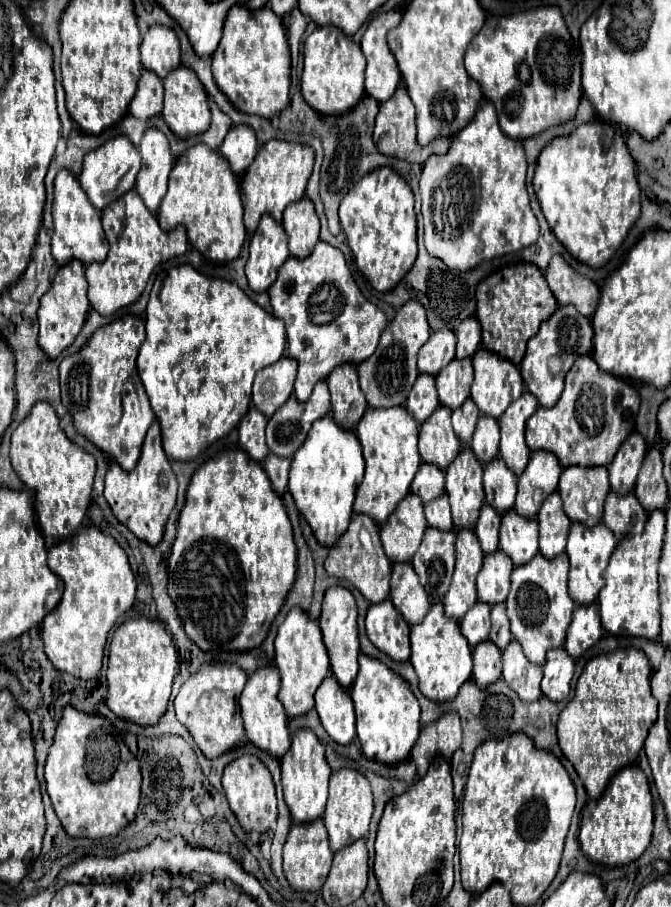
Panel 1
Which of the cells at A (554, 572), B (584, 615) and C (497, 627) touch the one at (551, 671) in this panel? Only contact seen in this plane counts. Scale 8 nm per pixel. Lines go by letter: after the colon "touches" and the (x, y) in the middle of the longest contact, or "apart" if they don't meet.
A: touches (548, 650)
B: touches (568, 653)
C: apart

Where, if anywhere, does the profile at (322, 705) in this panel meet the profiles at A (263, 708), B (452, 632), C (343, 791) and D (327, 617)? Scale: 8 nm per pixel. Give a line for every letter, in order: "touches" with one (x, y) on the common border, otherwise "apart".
A: apart
B: apart
C: apart
D: touches (339, 683)

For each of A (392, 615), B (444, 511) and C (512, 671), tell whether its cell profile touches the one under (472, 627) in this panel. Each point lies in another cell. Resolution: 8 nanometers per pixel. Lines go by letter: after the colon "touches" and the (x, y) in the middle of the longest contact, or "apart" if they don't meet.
A: apart
B: apart
C: apart

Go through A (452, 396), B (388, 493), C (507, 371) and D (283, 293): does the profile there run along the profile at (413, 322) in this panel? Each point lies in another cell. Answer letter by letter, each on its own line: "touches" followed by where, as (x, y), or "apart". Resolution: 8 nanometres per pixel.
A: apart
B: touches (387, 407)
C: apart
D: touches (376, 346)

